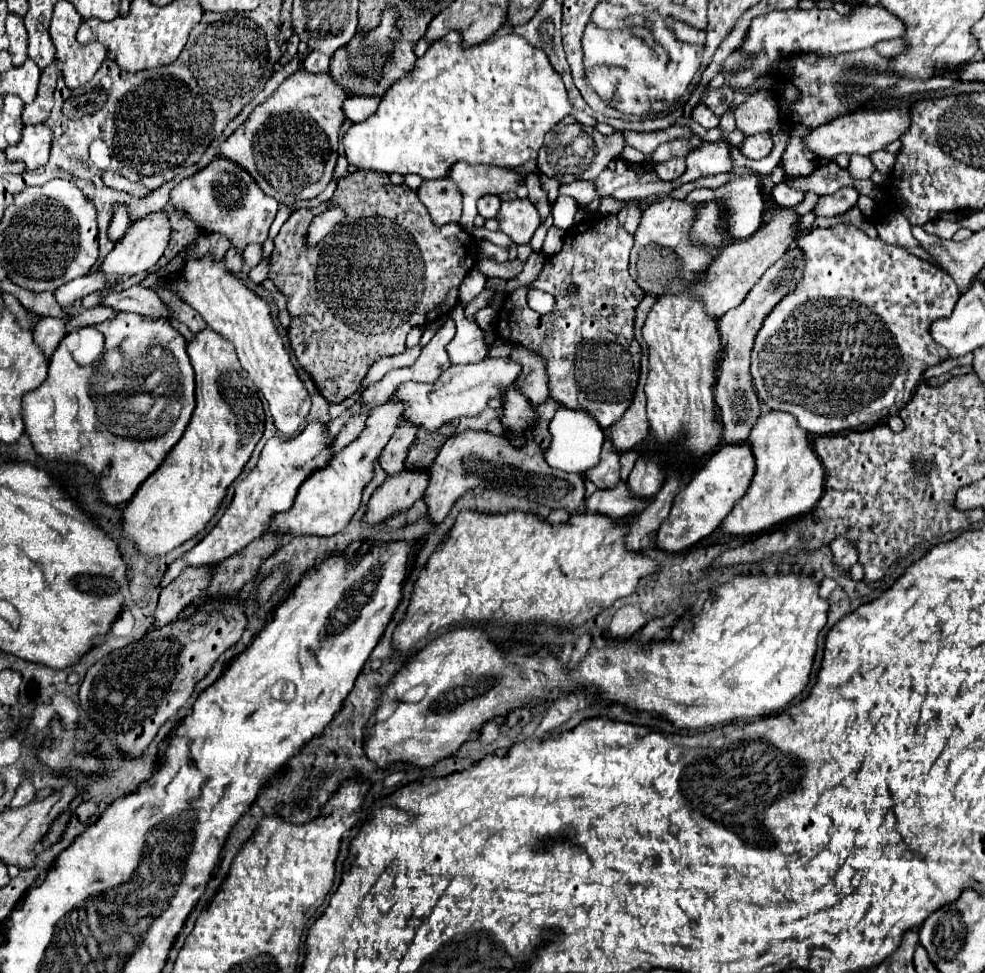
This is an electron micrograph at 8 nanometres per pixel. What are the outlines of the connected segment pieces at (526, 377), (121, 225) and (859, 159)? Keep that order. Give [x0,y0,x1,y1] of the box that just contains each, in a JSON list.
[[509,345,549,407],[109,205,135,243],[848,154,876,181]]

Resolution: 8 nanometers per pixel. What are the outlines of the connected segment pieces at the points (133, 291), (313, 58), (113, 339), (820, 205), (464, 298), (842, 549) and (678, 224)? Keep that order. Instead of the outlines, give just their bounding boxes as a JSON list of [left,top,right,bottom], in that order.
[[103,285,171,319],[303,51,329,73],[95,317,123,351],[813,187,857,217],[459,271,485,305],[831,537,857,573],[629,199,713,295]]

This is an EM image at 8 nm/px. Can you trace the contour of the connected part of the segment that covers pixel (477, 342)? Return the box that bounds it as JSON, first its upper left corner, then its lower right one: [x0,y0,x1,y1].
[447,305,489,365]

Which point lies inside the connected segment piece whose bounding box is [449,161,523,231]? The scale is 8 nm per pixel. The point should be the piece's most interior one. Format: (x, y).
(474, 181)

